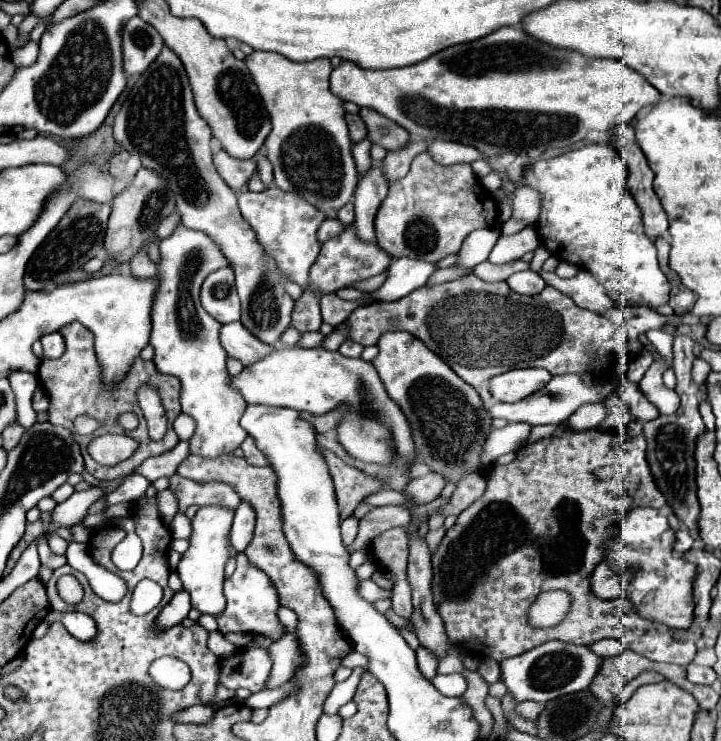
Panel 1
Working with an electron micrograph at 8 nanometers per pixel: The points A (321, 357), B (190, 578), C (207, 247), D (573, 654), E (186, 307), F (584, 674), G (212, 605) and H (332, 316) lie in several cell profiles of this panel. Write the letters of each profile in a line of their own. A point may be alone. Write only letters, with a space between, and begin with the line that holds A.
A
B G
C E
D F
H

